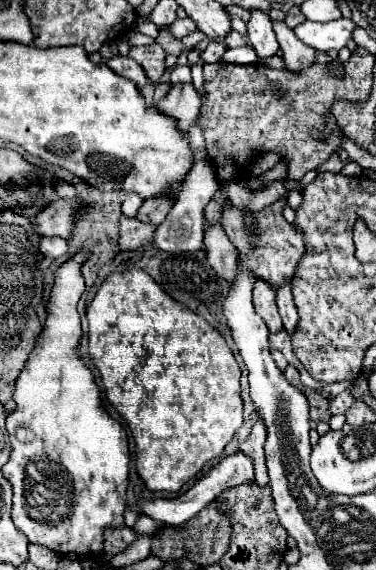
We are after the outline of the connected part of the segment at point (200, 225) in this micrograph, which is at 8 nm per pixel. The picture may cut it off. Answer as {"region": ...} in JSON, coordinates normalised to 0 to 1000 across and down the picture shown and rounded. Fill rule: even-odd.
{"region":[[[527,218],[511,221],[511,228],[500,228],[500,242],[505,253],[521,267],[521,284],[516,295],[505,302],[505,309],[489,319],[484,340],[468,351],[468,358],[457,361],[452,375],[441,379],[441,389],[431,389],[431,396],[415,400],[415,414],[410,425],[426,439],[436,442],[527,442],[543,428],[543,361],[559,354],[559,347],[569,344],[569,337],[580,333],[580,316],[559,295],[559,288],[543,281],[543,235],[537,225]]]}

